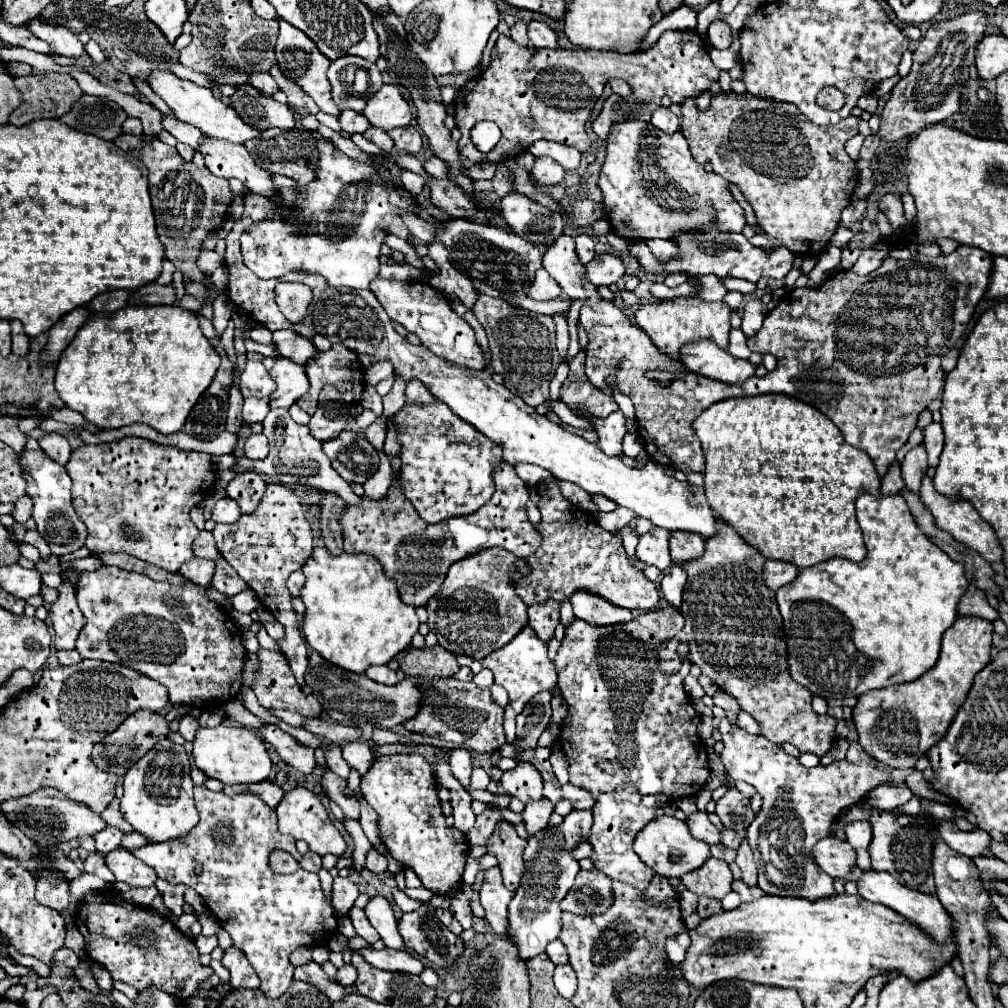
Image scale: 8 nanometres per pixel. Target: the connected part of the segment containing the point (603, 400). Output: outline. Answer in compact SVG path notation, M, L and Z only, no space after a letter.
M580 350L578 356L574 356L570 364L568 378L564 380L560 388L560 400L574 412L578 412L582 406L590 416L594 418L606 418L608 414L618 410L618 404L610 394L604 394L596 386L592 386L584 374L584 356L586 352Z

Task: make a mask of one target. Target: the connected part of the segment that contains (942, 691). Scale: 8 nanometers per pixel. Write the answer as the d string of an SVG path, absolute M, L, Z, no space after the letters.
M958 616L944 632L942 650L932 670L912 682L862 694L854 706L854 722L862 748L890 768L912 768L920 756L944 738L970 692L974 676L990 662L992 632L994 626L990 620Z

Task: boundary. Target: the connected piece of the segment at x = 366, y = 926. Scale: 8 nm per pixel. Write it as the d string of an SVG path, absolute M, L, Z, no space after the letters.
M352 908L352 910L350 910L350 920L352 920L354 928L356 928L356 934L362 936L368 944L374 944L374 942L380 940L378 932L370 926L370 922L368 922L364 910L360 910L360 908Z

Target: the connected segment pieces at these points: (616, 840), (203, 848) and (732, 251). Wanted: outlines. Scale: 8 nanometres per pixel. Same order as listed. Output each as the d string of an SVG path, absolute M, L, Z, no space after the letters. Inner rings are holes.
M668 606L668 608L660 608L660 610L648 610L640 616L636 616L632 622L628 624L616 624L616 626L592 626L588 622L582 622L580 618L574 618L570 622L570 626L566 628L564 632L564 638L560 642L560 648L558 648L558 654L554 658L554 664L556 664L556 672L558 672L558 688L568 704L568 716L560 728L560 742L562 742L562 748L566 752L566 758L570 762L570 784L578 786L578 788L584 788L588 790L594 798L596 798L596 806L592 808L592 814L594 814L594 826L592 826L592 834L588 838L588 842L594 846L594 852L592 852L592 858L594 858L594 864L598 870L602 870L606 876L610 876L612 880L618 880L618 882L624 882L624 884L630 884L638 890L646 890L650 880L654 878L656 872L652 872L644 862L640 862L640 858L636 856L636 852L632 850L632 840L636 838L636 832L654 818L656 810L662 808L664 804L672 802L674 798L682 798L682 796L694 796L698 790L702 790L702 786L706 784L706 778L710 774L710 768L708 768L708 760L706 760L706 750L700 750L702 744L698 742L698 734L696 734L696 726L698 726L698 720L700 716L696 716L696 710L692 706L692 700L688 698L688 694L684 692L684 686L682 686L682 680L684 676L688 674L690 670L690 664L684 662L682 664L682 670L676 672L676 674L664 674L660 672L658 668L658 658L656 658L656 650L662 642L674 638L680 630L684 628L684 618L682 614Z
M196 786L194 800L200 812L200 822L188 834L160 844L148 844L132 852L136 858L152 866L160 878L172 884L182 882L186 886L192 886L204 898L208 910L220 920L224 930L230 934L234 946L244 950L246 958L250 960L252 968L262 980L260 990L264 990L264 994L268 994L270 998L280 998L294 982L294 966L290 964L290 954L302 946L314 948L316 942L320 944L320 924L316 922L316 918L320 918L320 922L332 922L328 924L330 928L324 934L324 938L328 938L334 932L336 926L332 918L336 918L336 910L332 906L332 898L324 894L318 874L312 874L308 870L296 870L294 874L274 874L268 868L268 852L276 848L290 852L298 862L302 856L296 850L296 840L290 836L282 836L278 832L276 810L270 808L266 802L262 802L256 794L244 792L244 794L228 796L224 792L212 792L204 786ZM194 860L204 866L202 874L192 872Z
M710 230L710 232L696 232L696 234L682 234L676 238L676 244L680 246L680 256L678 260L660 264L652 252L648 250L646 244L638 244L640 252L638 252L638 260L642 264L642 268L646 272L658 274L670 274L670 272L686 272L690 276L694 274L716 274L718 278L742 278L742 280L750 280L750 282L758 282L760 278L784 278L788 274L788 270L792 268L792 260L794 254L790 250L786 250L784 246L772 248L772 250L764 250L758 246L752 246L742 234L734 234L734 232L720 232L720 230Z

